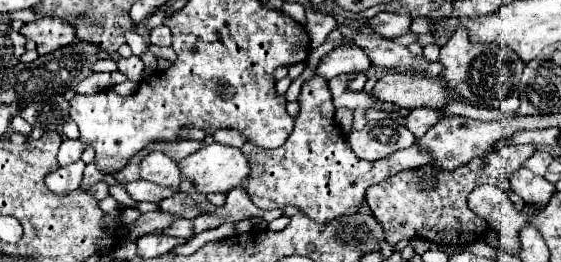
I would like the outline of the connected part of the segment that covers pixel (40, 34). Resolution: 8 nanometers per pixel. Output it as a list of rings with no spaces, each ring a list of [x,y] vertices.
[[[50,16],[50,18],[40,18],[34,20],[30,24],[22,26],[22,36],[30,38],[36,42],[36,50],[40,56],[50,54],[66,44],[74,42],[74,28],[70,28],[68,24],[64,24],[62,20]]]

